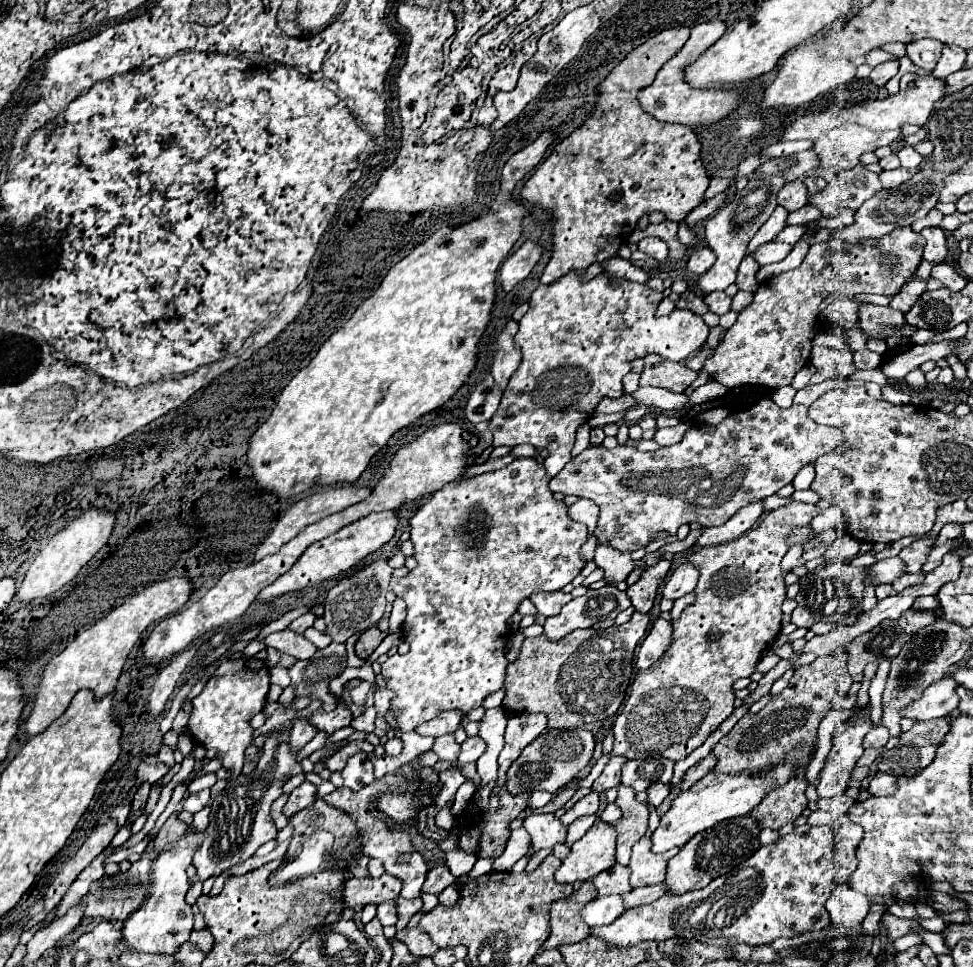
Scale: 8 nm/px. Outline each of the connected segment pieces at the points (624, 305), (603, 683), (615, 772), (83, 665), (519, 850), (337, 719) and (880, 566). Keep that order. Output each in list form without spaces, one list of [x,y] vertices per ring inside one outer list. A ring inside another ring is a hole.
[[[573,270],[553,284],[539,284],[537,290],[531,294],[529,310],[521,318],[519,332],[513,338],[515,346],[519,346],[523,354],[523,360],[519,364],[519,370],[515,370],[515,374],[509,378],[499,408],[489,420],[493,446],[513,448],[527,442],[535,448],[543,448],[549,452],[549,456],[543,460],[543,468],[547,470],[547,474],[555,476],[557,472],[561,472],[563,466],[571,460],[577,426],[591,418],[593,408],[603,396],[621,398],[621,380],[631,370],[629,362],[633,358],[654,353],[667,360],[685,360],[691,352],[699,350],[705,344],[709,326],[699,314],[675,308],[671,314],[655,318],[657,302],[661,302],[661,294],[649,290],[647,286],[623,280],[611,282],[605,274],[583,282],[583,274]],[[539,316],[551,316],[551,326],[545,324]]]
[[[635,612],[627,624],[611,626],[607,630],[573,630],[571,634],[559,638],[559,642],[551,642],[545,634],[539,634],[535,638],[525,638],[519,656],[509,662],[507,666],[507,678],[505,678],[505,698],[503,698],[503,710],[507,714],[535,714],[543,712],[547,714],[549,722],[547,728],[581,728],[591,722],[603,722],[619,710],[625,688],[631,678],[631,660],[633,650],[637,642],[645,636],[645,630],[649,626],[649,614]]]
[[[613,756],[613,758],[607,762],[605,770],[601,772],[601,776],[595,780],[595,784],[593,784],[593,790],[595,790],[595,792],[605,792],[607,788],[613,788],[613,786],[617,786],[617,784],[619,784],[621,766],[623,766],[625,762],[627,762],[625,758]]]
[[[185,576],[153,582],[143,592],[133,594],[121,606],[113,608],[105,618],[97,620],[91,628],[81,632],[71,644],[67,644],[65,650],[61,654],[57,654],[45,666],[45,670],[41,674],[37,694],[33,700],[33,708],[25,722],[25,736],[33,738],[39,732],[43,732],[53,720],[57,720],[67,710],[71,698],[83,688],[95,692],[97,700],[107,696],[115,688],[121,668],[123,668],[131,648],[135,646],[135,642],[141,638],[141,634],[155,620],[163,620],[165,616],[175,614],[187,602],[189,594],[191,594],[191,584]]]
[[[519,828],[519,830],[513,830],[511,832],[511,838],[503,850],[503,854],[499,858],[495,858],[493,862],[493,870],[499,870],[499,872],[505,872],[505,870],[511,870],[513,864],[521,858],[521,856],[527,856],[529,854],[529,846],[531,840],[529,840],[529,834],[525,828]]]
[[[339,696],[337,698],[337,708],[333,712],[317,712],[313,718],[311,718],[311,724],[317,728],[317,730],[325,730],[327,734],[333,734],[335,730],[343,728],[343,726],[349,726],[353,720],[353,714],[349,710],[349,706],[343,702],[343,698]]]
[[[895,556],[895,558],[883,558],[877,560],[873,566],[867,568],[865,574],[865,586],[879,586],[879,584],[891,584],[895,578],[899,578],[903,574],[903,562]]]

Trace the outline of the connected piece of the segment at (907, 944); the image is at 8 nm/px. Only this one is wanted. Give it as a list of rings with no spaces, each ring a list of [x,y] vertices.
[[[910,932],[909,934],[899,937],[893,941],[894,948],[898,951],[904,951],[916,944],[921,944],[922,938],[917,932]]]

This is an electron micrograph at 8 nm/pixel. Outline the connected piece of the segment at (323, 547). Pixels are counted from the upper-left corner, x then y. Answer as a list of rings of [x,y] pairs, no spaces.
[[[371,512],[365,518],[343,526],[337,534],[331,534],[315,544],[311,544],[301,558],[291,566],[291,570],[287,570],[283,576],[279,576],[273,584],[269,584],[267,588],[263,588],[257,596],[257,600],[261,602],[269,602],[277,596],[283,596],[287,592],[293,590],[303,590],[307,586],[315,586],[327,578],[333,578],[349,568],[353,568],[361,558],[365,558],[367,554],[379,550],[385,542],[391,540],[391,536],[395,534],[395,526],[397,526],[397,516],[395,512]]]

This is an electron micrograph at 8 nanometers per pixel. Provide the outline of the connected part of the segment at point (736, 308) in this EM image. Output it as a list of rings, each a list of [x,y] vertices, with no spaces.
[[[737,292],[735,296],[733,296],[733,312],[741,312],[745,306],[749,306],[751,304],[751,300],[753,300],[753,294],[751,292]]]

